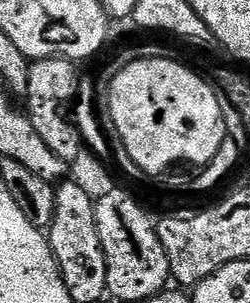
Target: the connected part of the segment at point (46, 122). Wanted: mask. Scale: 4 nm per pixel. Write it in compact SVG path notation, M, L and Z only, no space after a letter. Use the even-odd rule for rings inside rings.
M61 57L33 60L28 69L28 89L24 96L24 110L30 116L32 129L40 133L40 141L44 141L56 157L67 161L80 158L82 151L84 155L84 144L77 126L62 116L62 107L68 106L78 91L78 67L75 60Z

